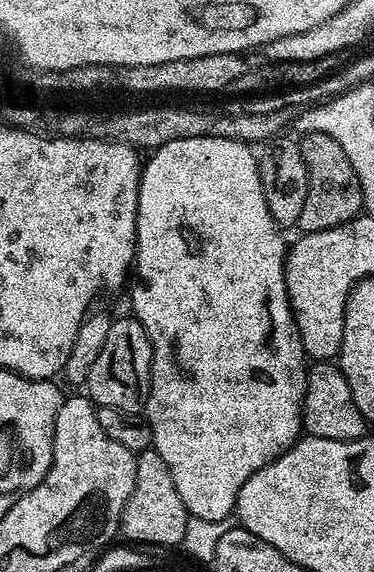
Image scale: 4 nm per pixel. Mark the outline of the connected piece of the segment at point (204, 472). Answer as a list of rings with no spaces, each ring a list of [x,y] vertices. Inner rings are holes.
[[[181,138],[165,142],[145,159],[138,189],[136,277],[133,279],[134,287],[132,282],[129,290],[133,317],[144,328],[152,348],[150,395],[144,417],[150,423],[152,448],[164,456],[164,464],[168,464],[168,472],[172,472],[172,480],[176,480],[176,492],[180,492],[180,500],[184,500],[186,513],[192,518],[213,522],[230,518],[235,513],[244,480],[276,461],[303,433],[302,401],[306,395],[308,362],[286,291],[288,238],[286,242],[282,235],[285,233],[268,208],[268,200],[264,200],[264,188],[260,184],[258,171],[259,155],[250,150],[253,149],[237,138]]]

